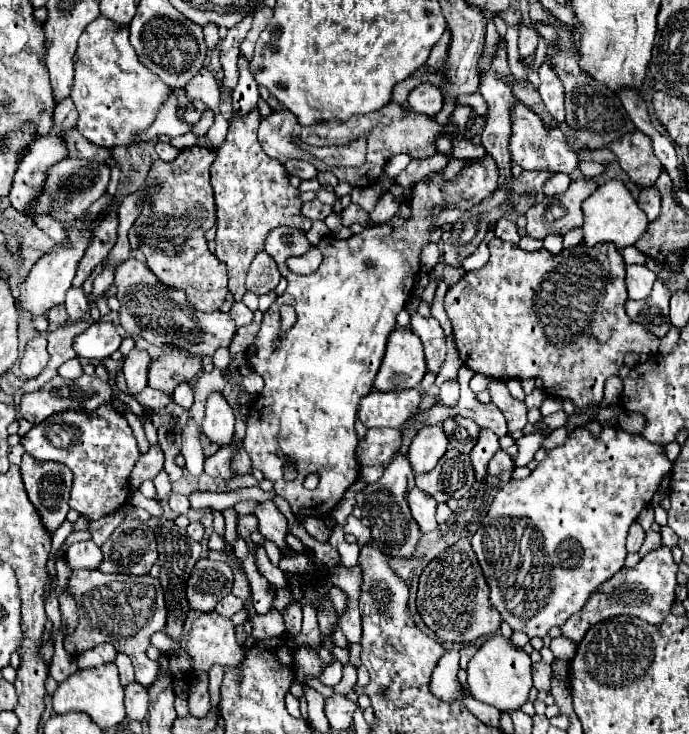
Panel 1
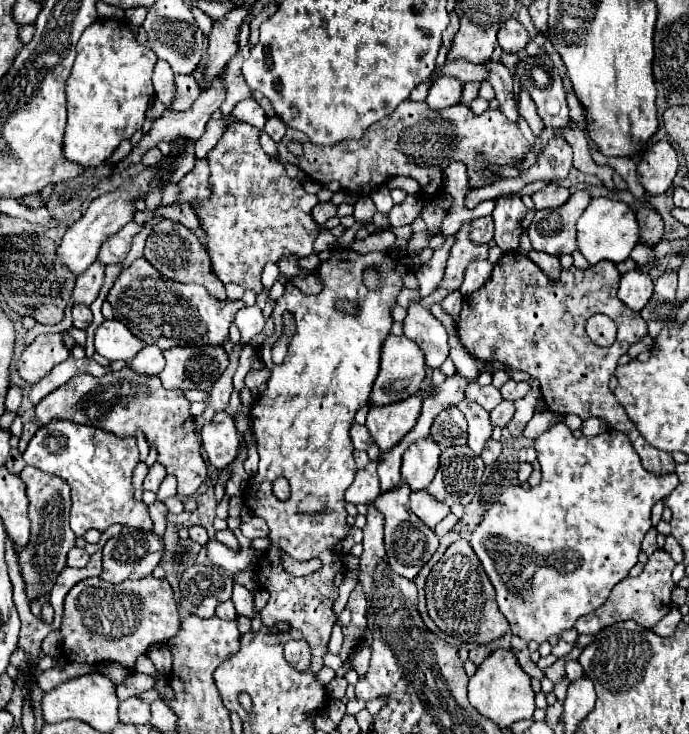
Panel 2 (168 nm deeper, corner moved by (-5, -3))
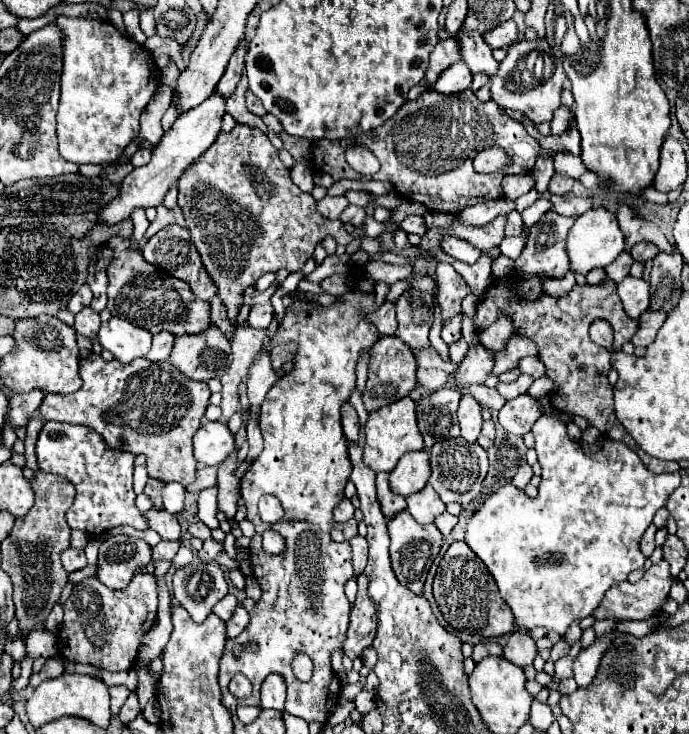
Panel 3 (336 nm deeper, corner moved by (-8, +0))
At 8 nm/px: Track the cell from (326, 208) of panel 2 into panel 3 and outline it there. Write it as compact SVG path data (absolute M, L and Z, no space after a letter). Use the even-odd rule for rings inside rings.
M326 196L320 202L316 202L316 210L330 220L336 220L346 206L348 206L346 196Z

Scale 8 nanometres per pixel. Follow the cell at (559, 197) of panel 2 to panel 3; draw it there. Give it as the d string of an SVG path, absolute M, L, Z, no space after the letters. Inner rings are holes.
M550 196L554 210L562 216L582 216L586 210L592 210L592 200L590 198L576 198L576 196Z

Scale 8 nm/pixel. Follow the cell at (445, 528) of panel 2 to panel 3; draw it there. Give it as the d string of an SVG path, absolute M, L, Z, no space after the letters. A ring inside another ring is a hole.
M444 512L444 514L440 514L440 516L434 520L434 524L436 524L436 528L438 528L444 536L448 536L448 534L452 532L452 528L458 524L458 518L452 516L452 514L448 514L448 512Z

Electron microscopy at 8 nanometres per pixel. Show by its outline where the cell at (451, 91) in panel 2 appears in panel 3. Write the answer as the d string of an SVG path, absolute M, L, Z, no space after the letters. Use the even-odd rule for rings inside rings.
M458 60L440 74L438 82L434 84L434 90L440 94L456 94L456 92L466 90L470 82L472 82L470 68L462 60Z

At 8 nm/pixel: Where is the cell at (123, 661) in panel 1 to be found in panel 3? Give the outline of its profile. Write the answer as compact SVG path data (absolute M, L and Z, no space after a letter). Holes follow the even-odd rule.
M110 686L108 688L110 690L110 708L112 708L112 716L118 716L118 712L120 712L120 706L124 704L124 700L126 700L126 696L130 694L130 690L126 688L126 686Z

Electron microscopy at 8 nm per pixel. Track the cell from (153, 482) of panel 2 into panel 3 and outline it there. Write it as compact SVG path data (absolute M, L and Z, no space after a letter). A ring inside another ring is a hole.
M148 480L146 488L144 488L144 494L148 494L148 498L152 500L156 510L162 510L162 498L160 498L162 488L164 488L164 482L158 482L158 480Z

